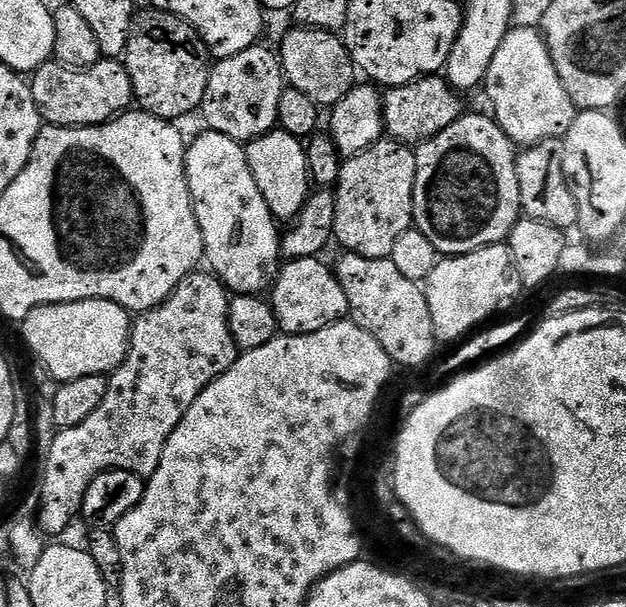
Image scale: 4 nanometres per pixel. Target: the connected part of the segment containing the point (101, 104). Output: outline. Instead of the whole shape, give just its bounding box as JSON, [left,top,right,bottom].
[30,58,134,128]

